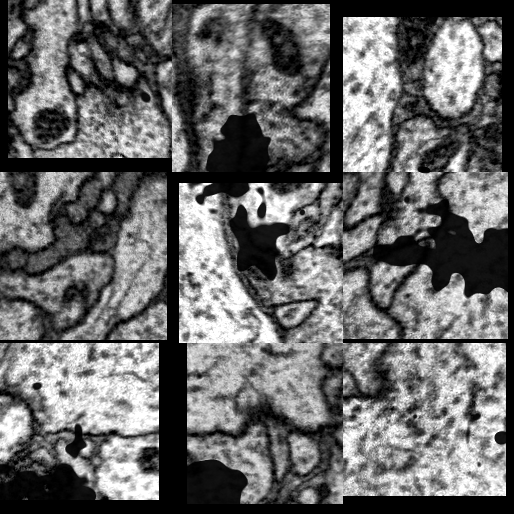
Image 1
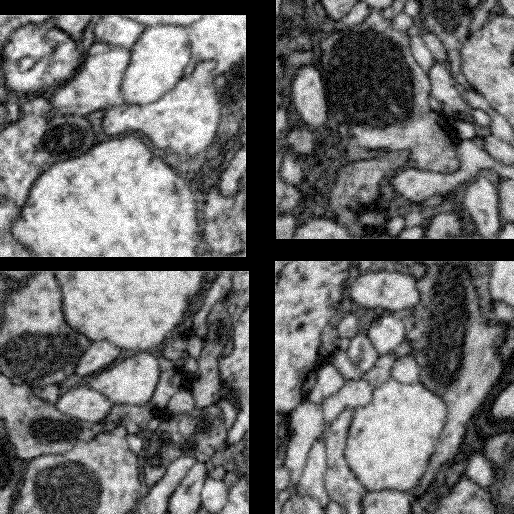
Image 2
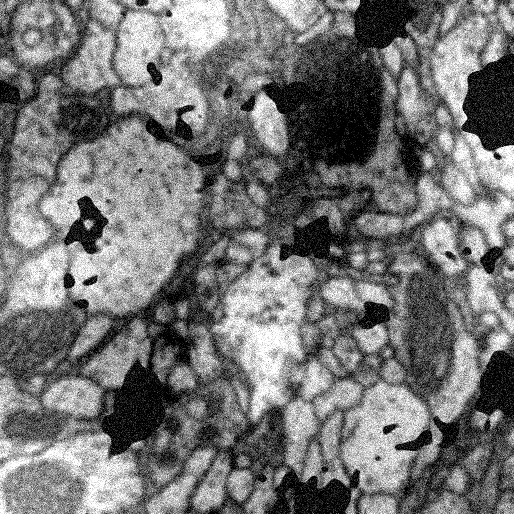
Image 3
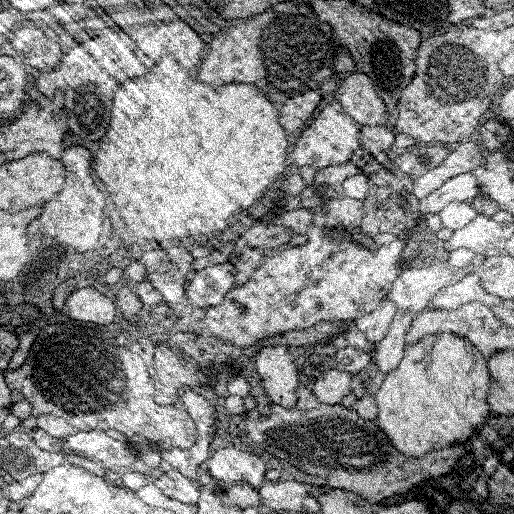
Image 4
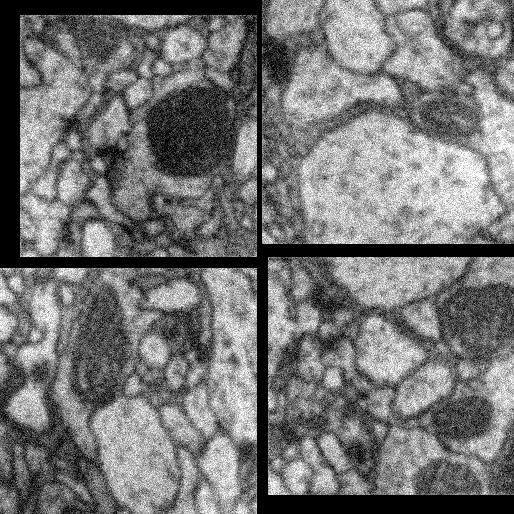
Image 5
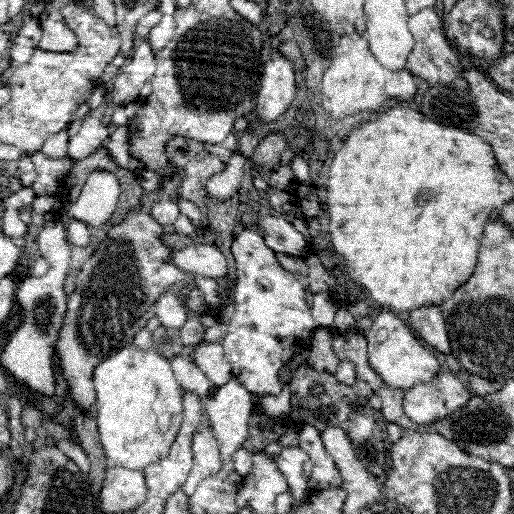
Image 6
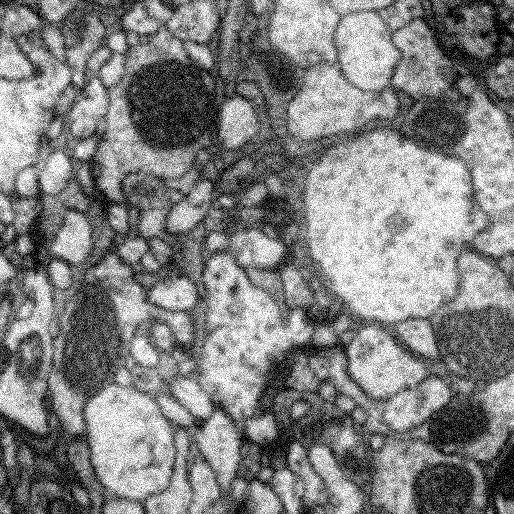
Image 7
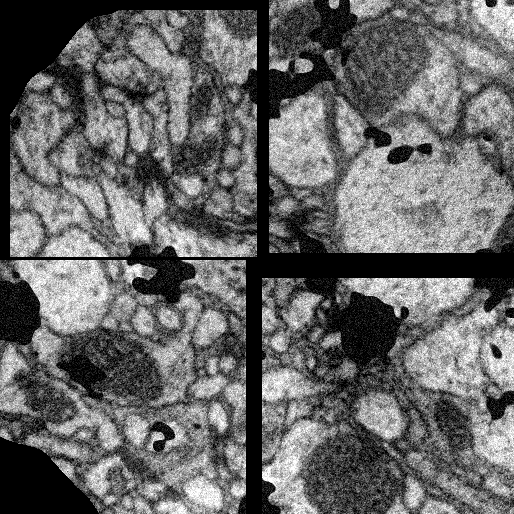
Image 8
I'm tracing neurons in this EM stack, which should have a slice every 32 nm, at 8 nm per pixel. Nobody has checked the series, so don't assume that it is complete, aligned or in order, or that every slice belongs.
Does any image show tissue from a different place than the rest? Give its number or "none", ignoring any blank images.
1

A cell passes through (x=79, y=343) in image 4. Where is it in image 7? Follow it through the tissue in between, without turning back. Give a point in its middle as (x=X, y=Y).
(x=163, y=113)

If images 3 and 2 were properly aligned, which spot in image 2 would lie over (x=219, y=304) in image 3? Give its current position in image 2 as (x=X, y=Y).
(x=229, y=338)

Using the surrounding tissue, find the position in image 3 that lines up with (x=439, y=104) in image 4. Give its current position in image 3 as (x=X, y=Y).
(x=77, y=477)

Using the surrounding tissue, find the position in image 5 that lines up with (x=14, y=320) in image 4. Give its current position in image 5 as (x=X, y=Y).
(x=243, y=67)

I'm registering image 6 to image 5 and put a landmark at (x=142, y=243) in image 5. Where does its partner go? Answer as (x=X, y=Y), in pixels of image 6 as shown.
(x=151, y=193)

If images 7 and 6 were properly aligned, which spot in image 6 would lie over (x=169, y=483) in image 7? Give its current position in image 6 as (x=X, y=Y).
(x=170, y=452)

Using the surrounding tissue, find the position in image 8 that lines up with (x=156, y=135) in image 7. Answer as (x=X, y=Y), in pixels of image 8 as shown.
(x=313, y=470)

